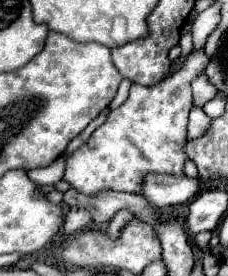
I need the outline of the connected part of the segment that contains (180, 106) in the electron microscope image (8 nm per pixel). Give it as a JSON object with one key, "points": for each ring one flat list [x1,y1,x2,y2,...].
{"points":[[193,50,183,68,167,76,155,86,133,84,129,98,109,112,103,126,99,126,87,144,67,158,65,176,71,186,83,194,97,194,101,190,139,192,147,172,183,174,183,146,187,142,187,116,191,110,191,80,203,74,207,58,203,50]]}

